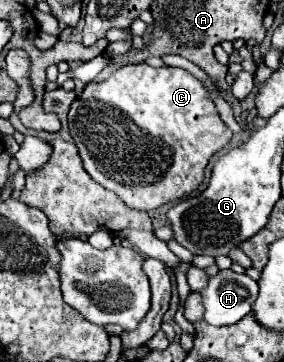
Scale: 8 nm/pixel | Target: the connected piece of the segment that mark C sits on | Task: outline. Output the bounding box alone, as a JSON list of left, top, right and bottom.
[68,62,232,212]

